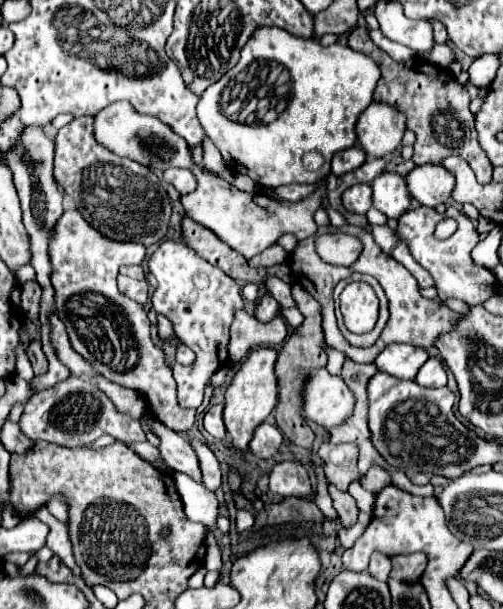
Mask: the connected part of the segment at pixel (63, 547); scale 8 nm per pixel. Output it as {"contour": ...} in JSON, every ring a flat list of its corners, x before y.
{"contour":[[39,508,39,510,35,512,35,518,39,518,43,524,49,526,49,536,47,536,45,546,47,546,53,554,61,556,61,560,63,560,69,568,73,568,73,572,79,576,81,572,79,572,79,566,77,566,75,560,73,560,73,552,71,552,71,542,69,542,67,526,61,524,59,520,55,520,55,518,47,512,47,508]]}

